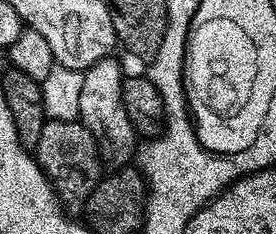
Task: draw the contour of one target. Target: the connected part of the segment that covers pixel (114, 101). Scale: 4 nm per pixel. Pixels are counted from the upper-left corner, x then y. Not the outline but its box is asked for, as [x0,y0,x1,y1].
[78,56,140,167]

